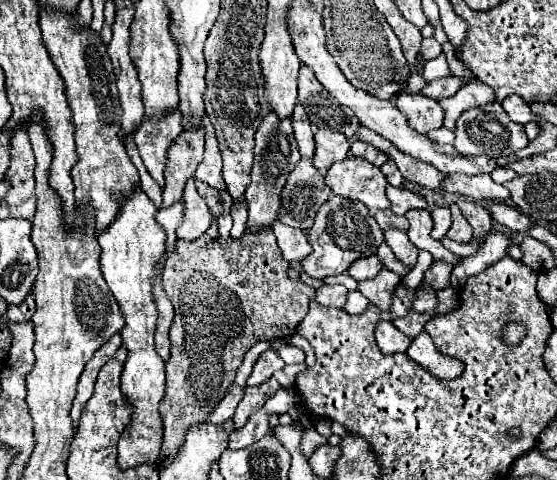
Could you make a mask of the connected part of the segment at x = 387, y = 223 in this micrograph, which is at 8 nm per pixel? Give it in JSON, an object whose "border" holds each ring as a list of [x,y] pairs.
{"border":[[[384,209],[384,211],[376,211],[374,213],[374,219],[378,221],[378,225],[388,231],[388,229],[402,229],[402,231],[407,231],[409,228],[409,223],[406,221],[406,217],[398,217],[394,215],[390,209]]]}

